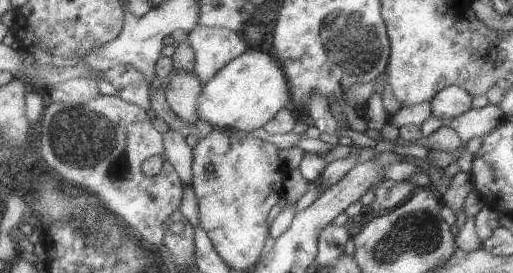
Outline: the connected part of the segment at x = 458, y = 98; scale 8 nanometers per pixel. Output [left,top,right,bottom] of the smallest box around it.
[430,86,472,120]

